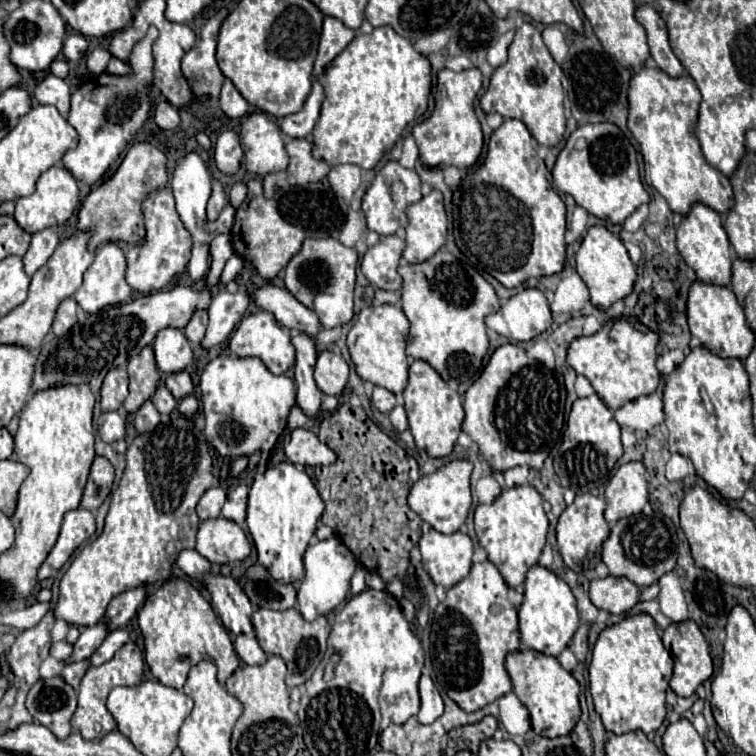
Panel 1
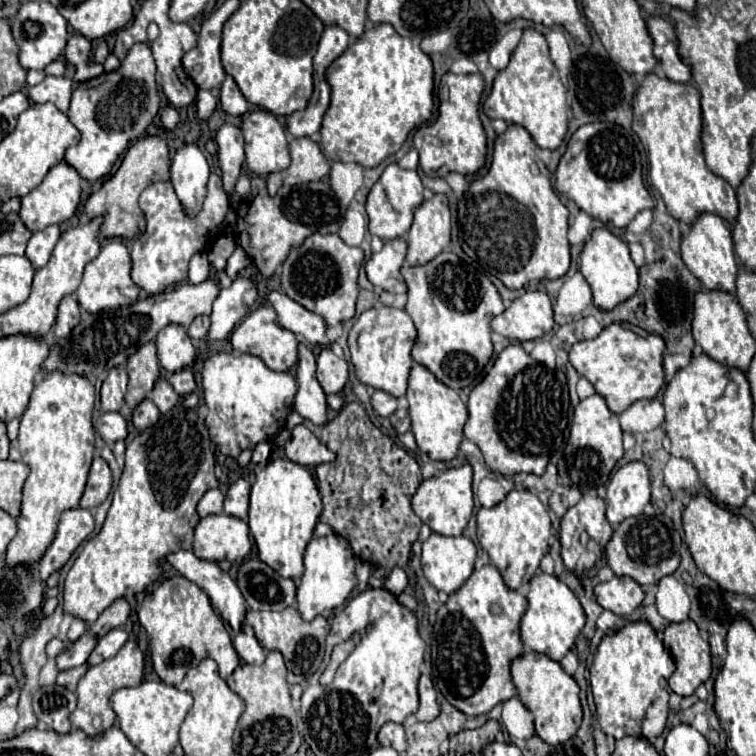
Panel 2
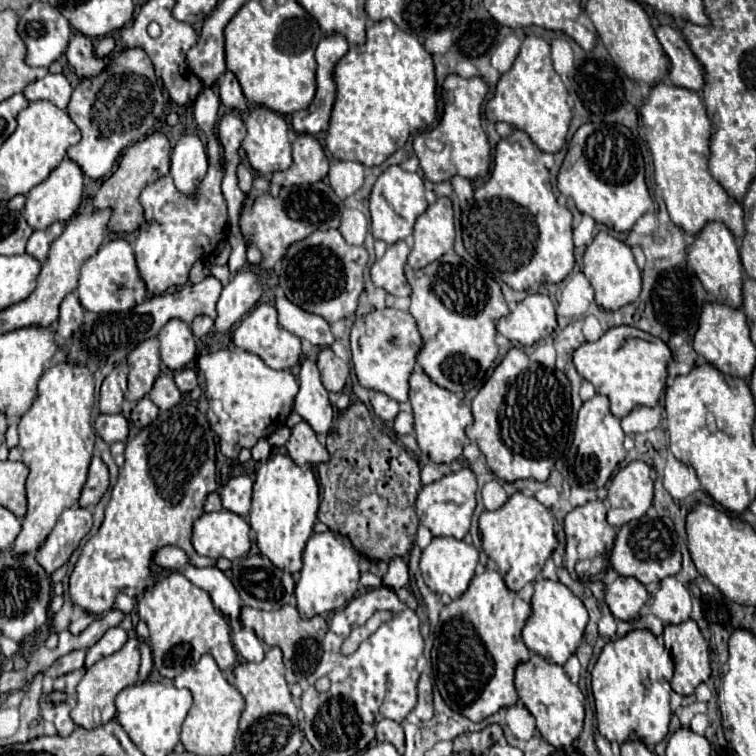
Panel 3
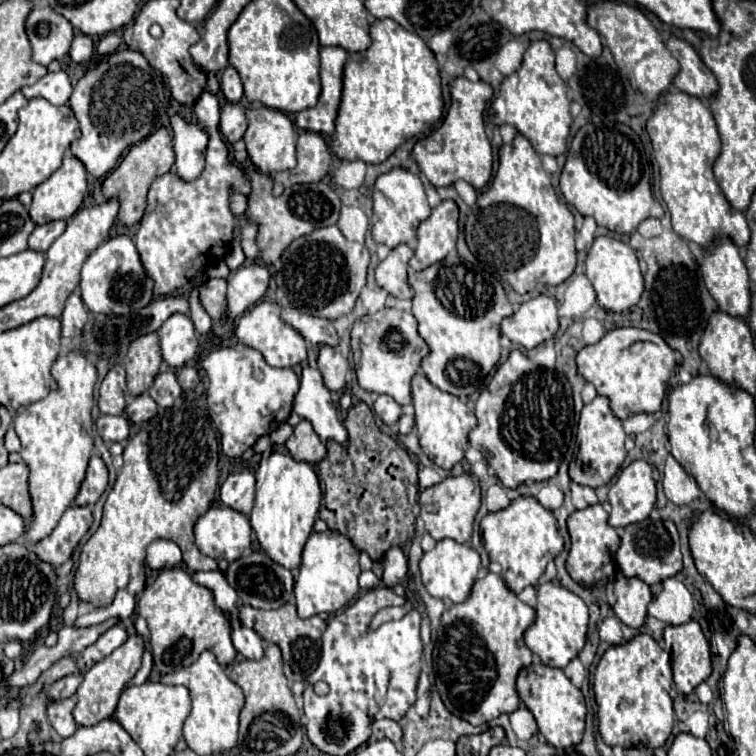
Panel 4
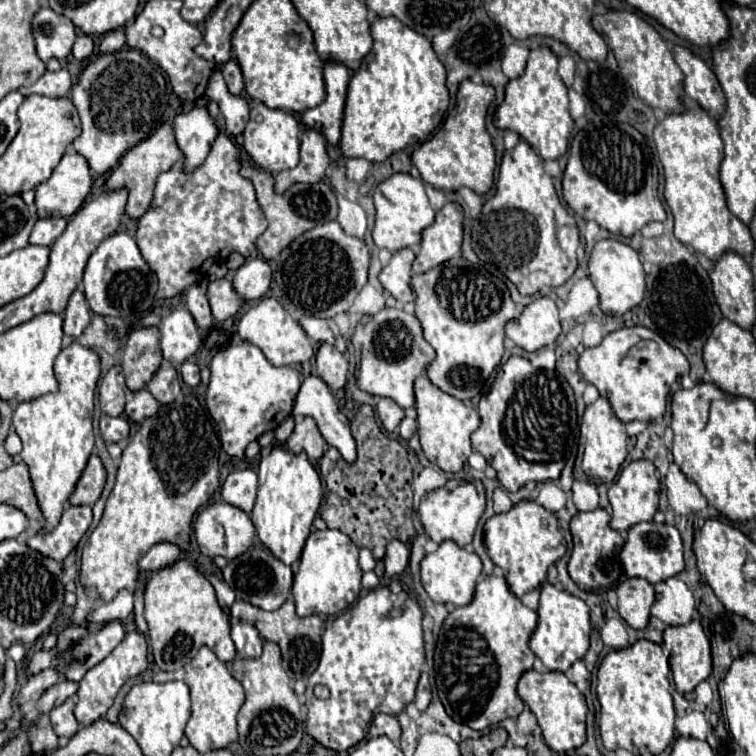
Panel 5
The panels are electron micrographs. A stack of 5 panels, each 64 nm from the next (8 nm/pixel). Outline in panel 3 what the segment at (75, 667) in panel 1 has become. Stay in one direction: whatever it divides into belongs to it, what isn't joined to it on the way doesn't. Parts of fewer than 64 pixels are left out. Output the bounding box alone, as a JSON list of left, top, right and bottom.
[54,668,86,694]

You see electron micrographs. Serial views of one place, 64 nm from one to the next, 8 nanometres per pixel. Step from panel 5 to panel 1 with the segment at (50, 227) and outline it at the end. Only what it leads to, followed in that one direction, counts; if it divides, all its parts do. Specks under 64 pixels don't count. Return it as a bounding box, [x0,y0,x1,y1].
[22,228,58,276]

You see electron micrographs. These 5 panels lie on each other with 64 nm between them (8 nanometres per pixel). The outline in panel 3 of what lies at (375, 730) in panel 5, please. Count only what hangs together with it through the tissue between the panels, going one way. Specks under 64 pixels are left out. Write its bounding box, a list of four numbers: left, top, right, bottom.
[376,720,404,754]

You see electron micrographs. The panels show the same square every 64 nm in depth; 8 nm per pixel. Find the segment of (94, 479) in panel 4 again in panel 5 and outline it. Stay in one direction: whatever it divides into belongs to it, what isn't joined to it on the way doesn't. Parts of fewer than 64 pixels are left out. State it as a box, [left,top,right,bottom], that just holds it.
[70,454,106,506]

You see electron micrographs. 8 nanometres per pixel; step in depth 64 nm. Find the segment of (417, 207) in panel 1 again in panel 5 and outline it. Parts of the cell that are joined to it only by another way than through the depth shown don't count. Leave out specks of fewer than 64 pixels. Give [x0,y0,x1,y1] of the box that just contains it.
[412,202,462,274]

